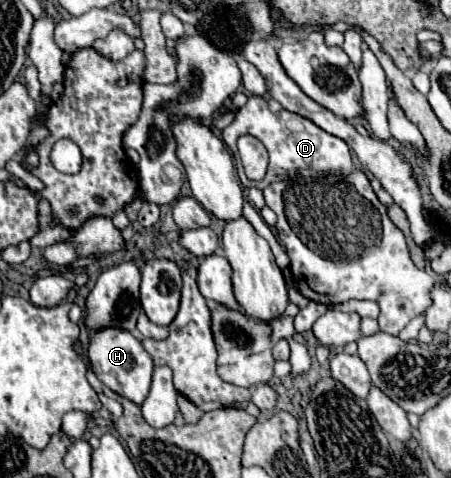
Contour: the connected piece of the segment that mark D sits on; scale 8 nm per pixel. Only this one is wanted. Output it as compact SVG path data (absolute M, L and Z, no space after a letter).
M250 95L248 103L242 109L236 111L236 119L222 131L222 139L232 151L234 165L240 165L238 151L236 151L236 139L240 135L254 135L256 139L260 139L264 143L264 147L268 149L268 155L270 155L268 173L262 181L254 183L250 179L246 179L244 173L238 173L244 187L264 189L270 183L274 183L274 179L284 179L284 177L296 175L304 169L314 169L314 171L320 171L320 173L342 173L342 175L350 175L350 171L354 169L350 147L342 139L326 133L324 129L314 125L310 119L304 119L296 113L286 111L286 109L282 109L280 113L272 113L268 109L268 103L258 95Z

